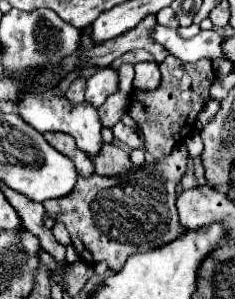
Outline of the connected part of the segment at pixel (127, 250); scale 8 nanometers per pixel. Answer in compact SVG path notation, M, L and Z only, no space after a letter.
M179 143L167 157L151 165L133 167L127 175L79 175L71 195L43 203L43 207L51 213L57 213L57 221L61 221L67 227L65 229L61 223L53 223L51 231L55 239L61 245L69 245L73 239L73 247L77 249L81 259L85 259L91 265L107 261L113 271L119 271L129 255L143 253L173 241L175 237L185 233L177 217L175 199L181 177L187 171L187 161L187 147Z

